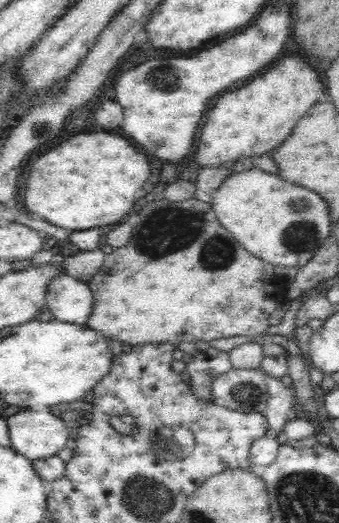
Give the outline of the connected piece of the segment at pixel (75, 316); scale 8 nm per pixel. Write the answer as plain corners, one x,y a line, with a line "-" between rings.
63,273
47,284
45,303
55,320
85,327
92,312
93,296
84,281

